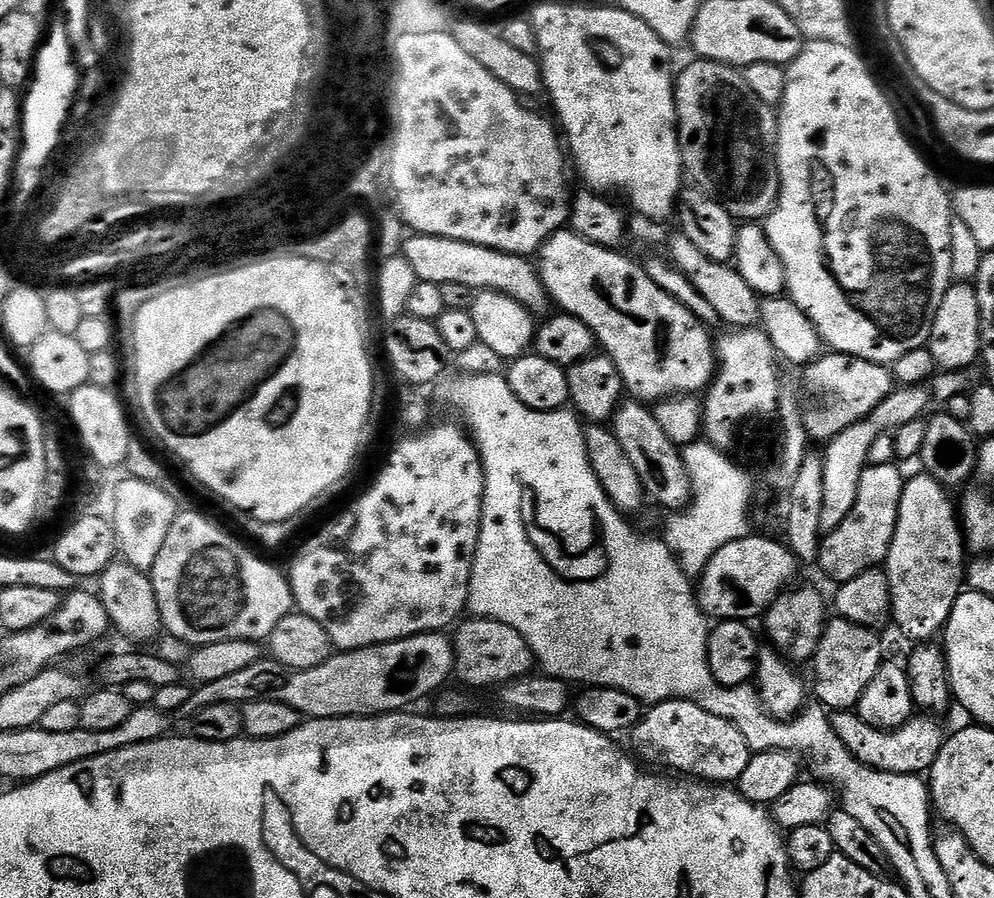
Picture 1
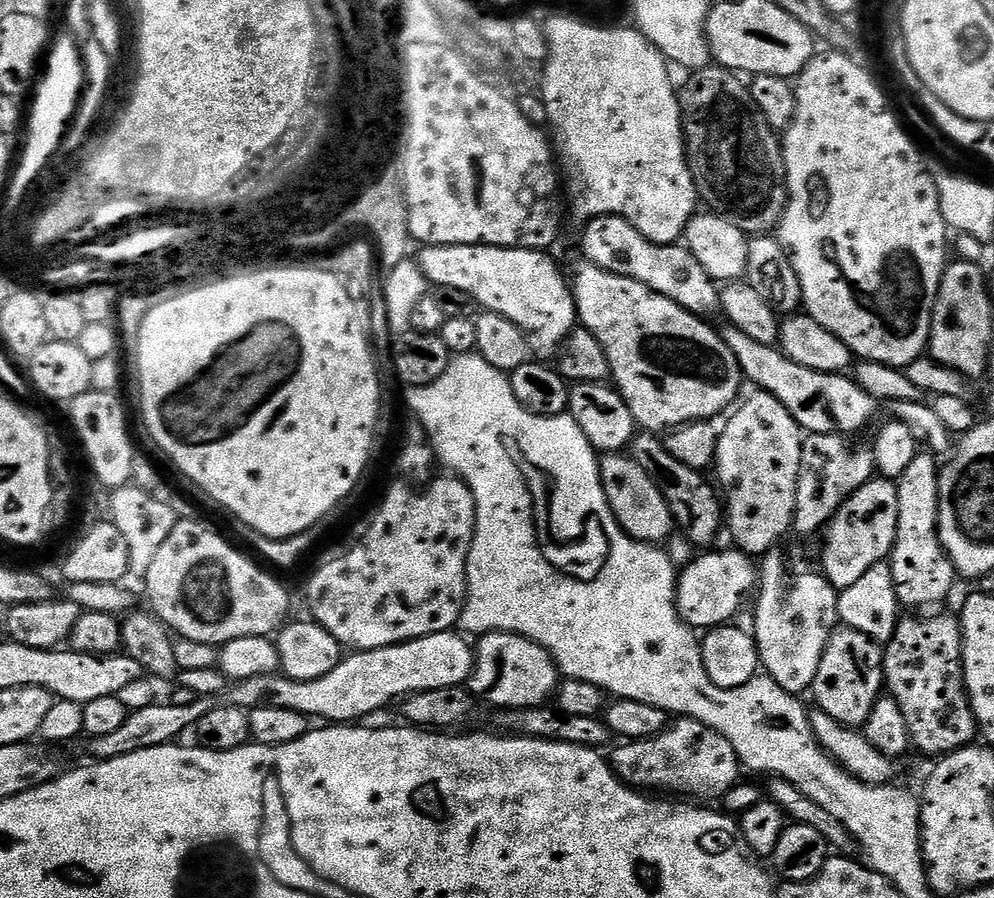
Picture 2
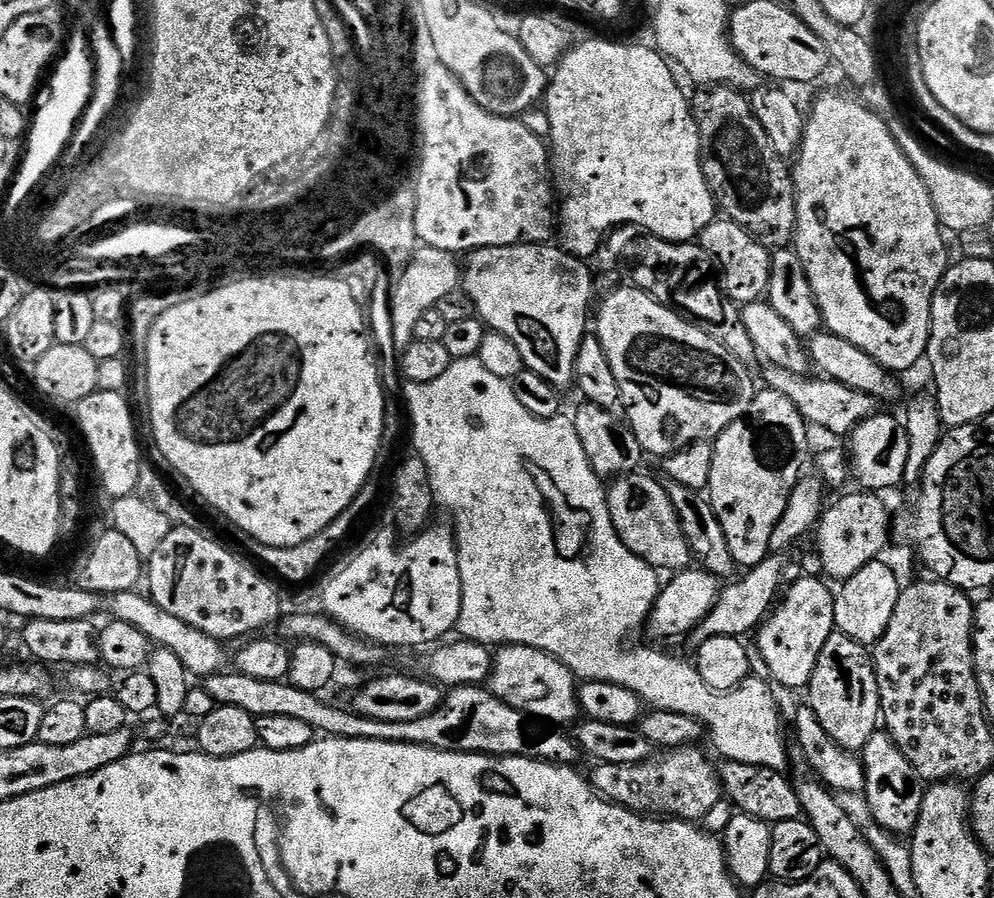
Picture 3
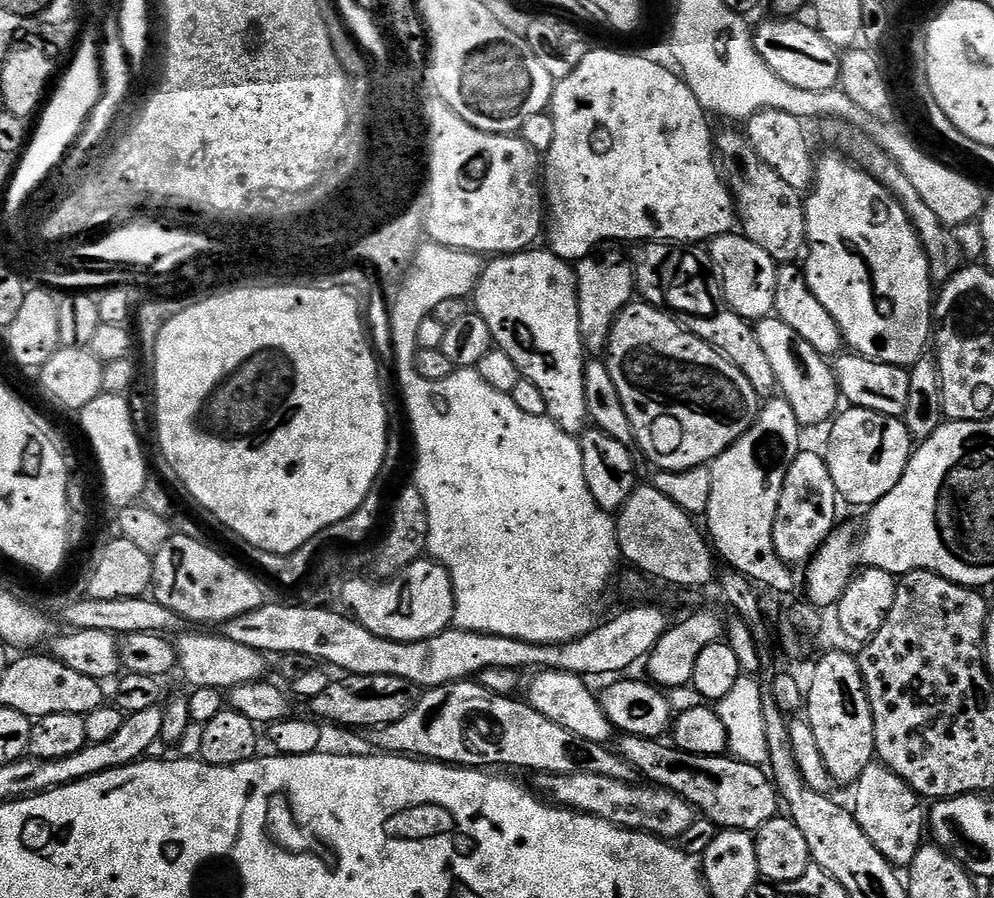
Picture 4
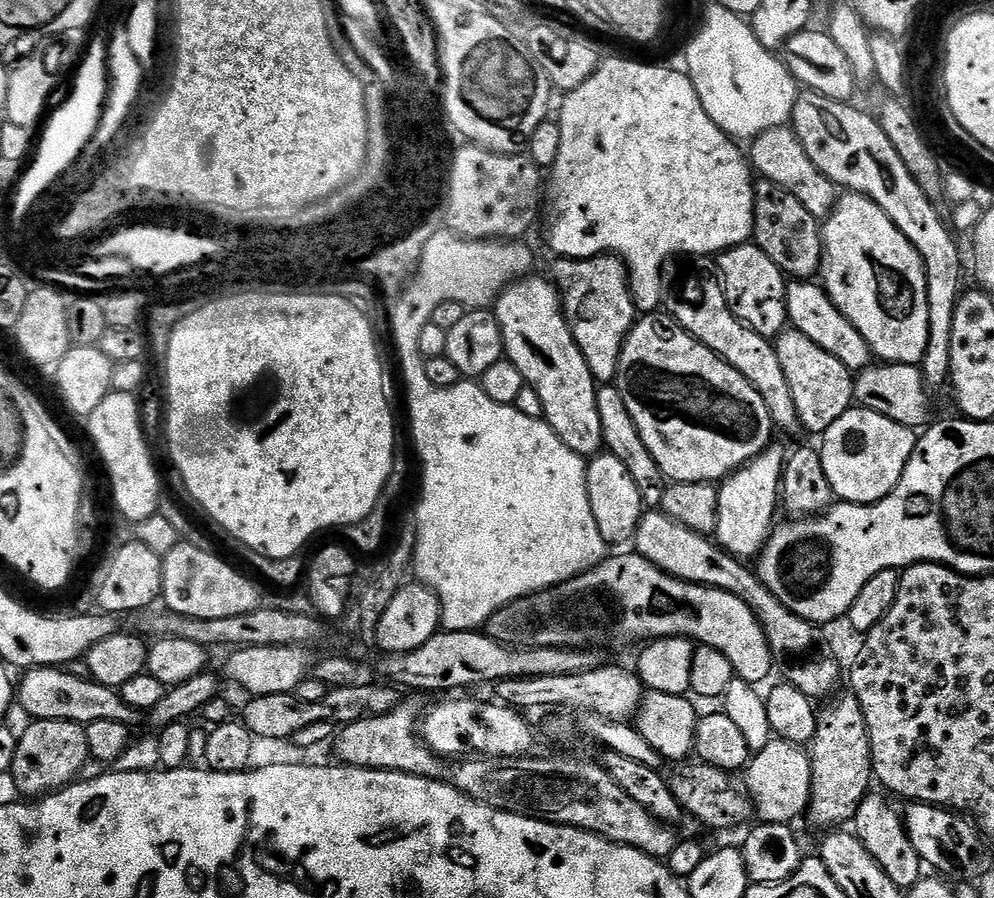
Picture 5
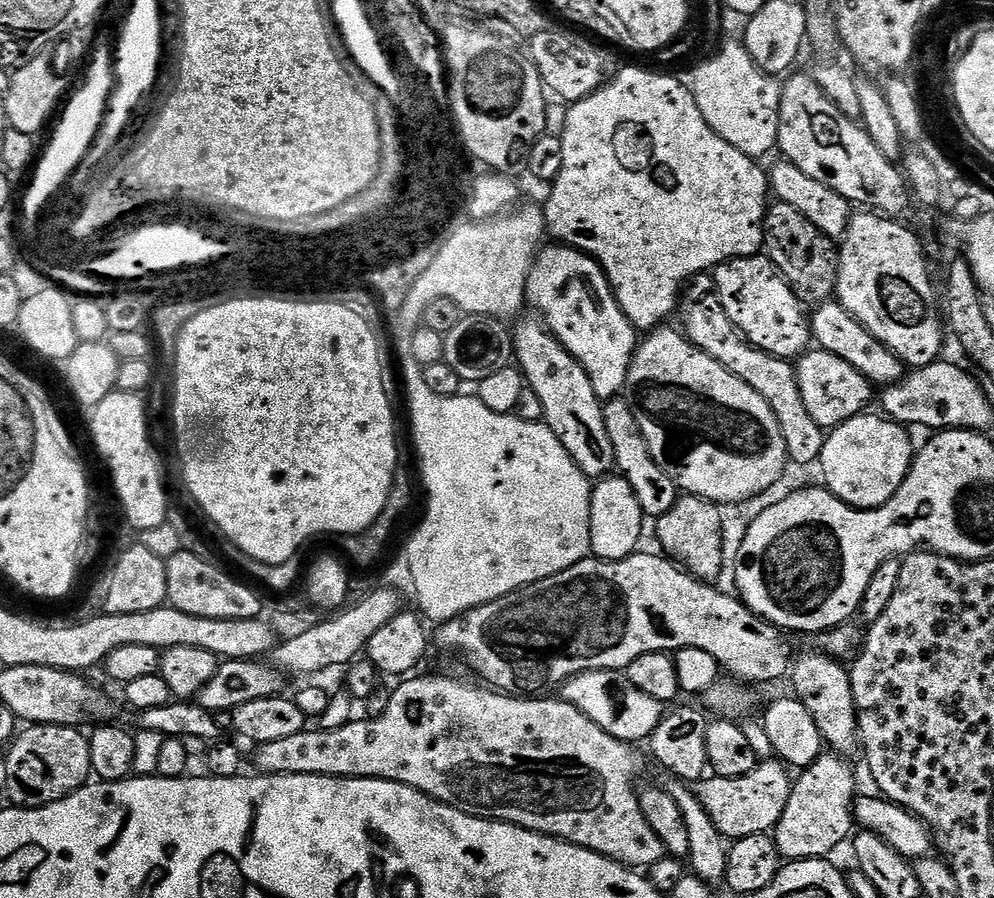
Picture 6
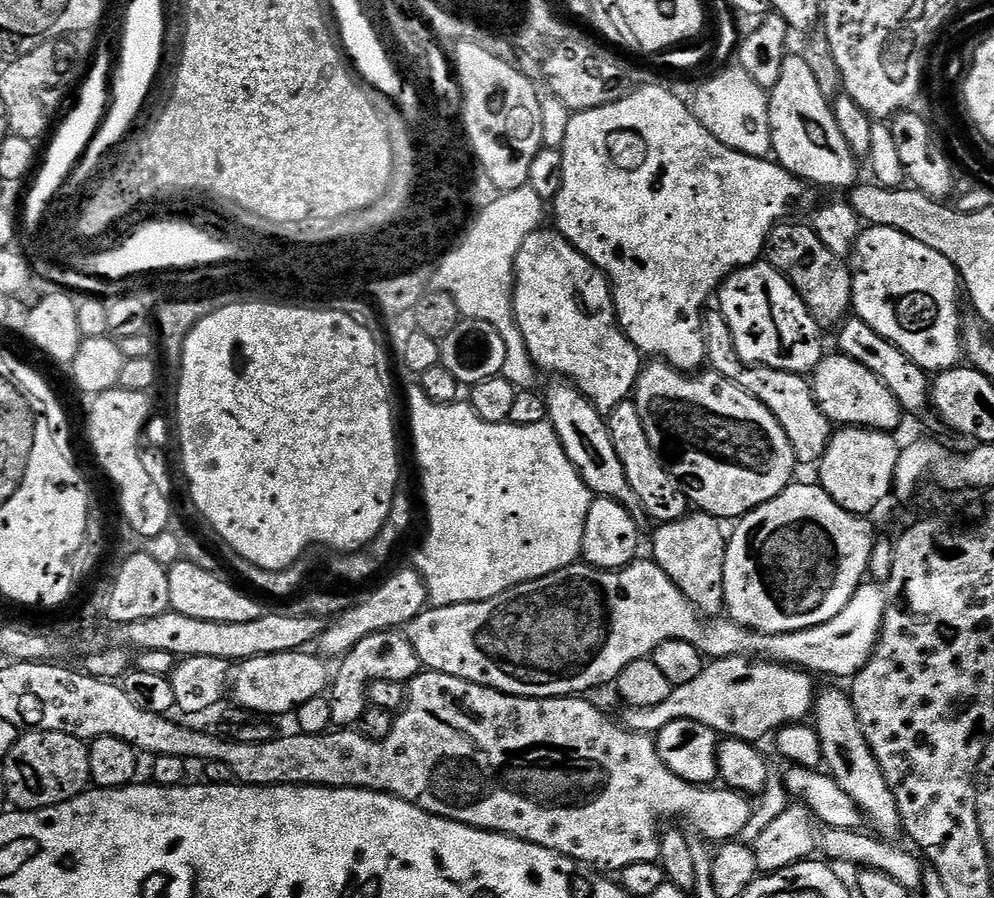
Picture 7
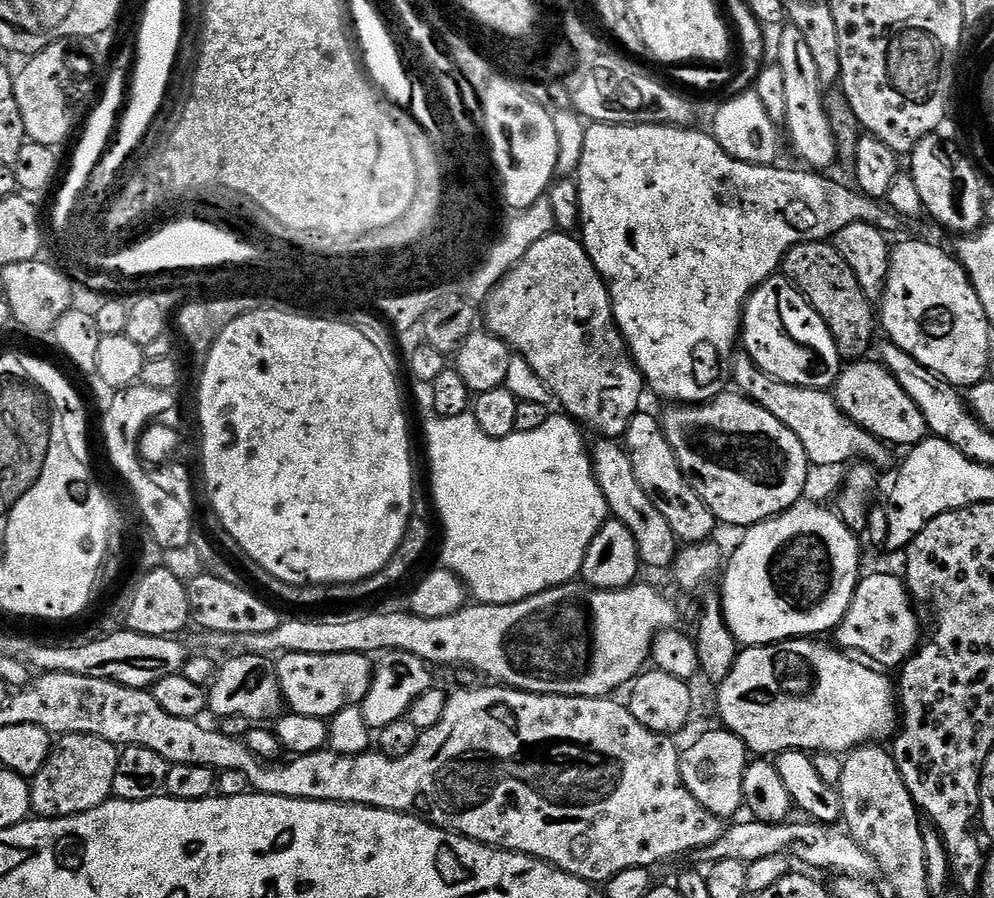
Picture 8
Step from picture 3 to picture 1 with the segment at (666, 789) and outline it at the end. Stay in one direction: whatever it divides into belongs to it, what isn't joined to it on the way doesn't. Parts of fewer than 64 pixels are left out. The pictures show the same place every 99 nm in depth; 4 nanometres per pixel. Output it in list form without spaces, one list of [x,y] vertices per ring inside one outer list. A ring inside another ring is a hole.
[[[667,700],[651,705],[632,729],[630,739],[631,751],[645,765],[661,764],[661,769],[721,786],[735,785],[753,755],[734,722],[702,710],[693,700]]]

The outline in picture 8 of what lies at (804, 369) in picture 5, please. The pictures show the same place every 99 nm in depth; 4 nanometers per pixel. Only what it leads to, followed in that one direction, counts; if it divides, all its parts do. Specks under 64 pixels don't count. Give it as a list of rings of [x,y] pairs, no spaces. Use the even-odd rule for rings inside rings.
[[[860,358],[855,362],[845,363],[839,369],[835,377],[836,388],[834,387],[836,404],[855,424],[862,426],[889,446],[895,444],[911,446],[925,439],[926,429],[922,412],[914,406],[906,390],[898,386],[898,382],[888,373],[883,364],[869,360]]]

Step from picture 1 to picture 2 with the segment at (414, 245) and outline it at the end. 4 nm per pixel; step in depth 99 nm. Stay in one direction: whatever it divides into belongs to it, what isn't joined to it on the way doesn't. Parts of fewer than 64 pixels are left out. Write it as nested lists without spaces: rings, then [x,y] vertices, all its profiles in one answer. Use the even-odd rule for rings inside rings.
[[[433,244],[431,246],[424,246],[419,249],[418,263],[420,269],[427,277],[429,285],[439,286],[445,288],[446,286],[458,286],[458,290],[466,290],[466,294],[471,294],[473,298],[480,303],[481,309],[502,314],[506,318],[510,318],[510,322],[514,322],[514,326],[518,326],[524,331],[524,335],[528,337],[528,350],[533,357],[539,358],[541,361],[548,362],[559,353],[560,349],[564,347],[564,341],[578,326],[578,313],[576,311],[576,298],[572,294],[572,285],[569,277],[564,277],[560,273],[560,268],[554,261],[548,257],[549,253],[544,250],[537,250],[535,248],[492,248],[489,244]]]

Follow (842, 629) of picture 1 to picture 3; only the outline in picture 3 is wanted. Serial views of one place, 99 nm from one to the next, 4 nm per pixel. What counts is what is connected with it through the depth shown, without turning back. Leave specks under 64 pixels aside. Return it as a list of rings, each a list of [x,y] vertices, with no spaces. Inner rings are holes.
[[[834,631],[818,654],[812,680],[806,687],[807,707],[814,710],[822,730],[849,752],[859,753],[881,727],[880,695],[874,656],[865,645]]]

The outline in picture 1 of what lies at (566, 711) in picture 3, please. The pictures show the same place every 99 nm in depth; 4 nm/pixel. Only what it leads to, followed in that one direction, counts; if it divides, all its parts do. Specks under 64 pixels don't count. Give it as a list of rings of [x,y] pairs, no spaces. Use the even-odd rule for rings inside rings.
[[[472,616],[468,618],[468,621],[466,620],[455,629],[457,632],[456,636],[454,635],[456,650],[454,676],[457,681],[461,680],[461,685],[472,690],[476,690],[474,688],[495,690],[500,685],[509,684],[511,680],[527,676],[533,671],[532,651],[526,638],[522,638],[522,634],[518,634],[518,630],[497,620],[487,620],[481,616]]]

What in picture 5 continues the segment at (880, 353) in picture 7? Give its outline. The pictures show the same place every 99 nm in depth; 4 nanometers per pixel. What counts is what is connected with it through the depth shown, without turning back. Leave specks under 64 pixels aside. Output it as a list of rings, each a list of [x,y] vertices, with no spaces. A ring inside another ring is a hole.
[[[819,283],[788,284],[788,324],[795,331],[806,334],[810,342],[822,346],[826,354],[834,354],[834,358],[838,358],[838,362],[842,362],[842,366],[846,366],[853,374],[863,372],[873,363],[872,348],[866,342],[866,338],[862,338],[862,334],[858,334],[856,327],[837,310],[834,302]]]

